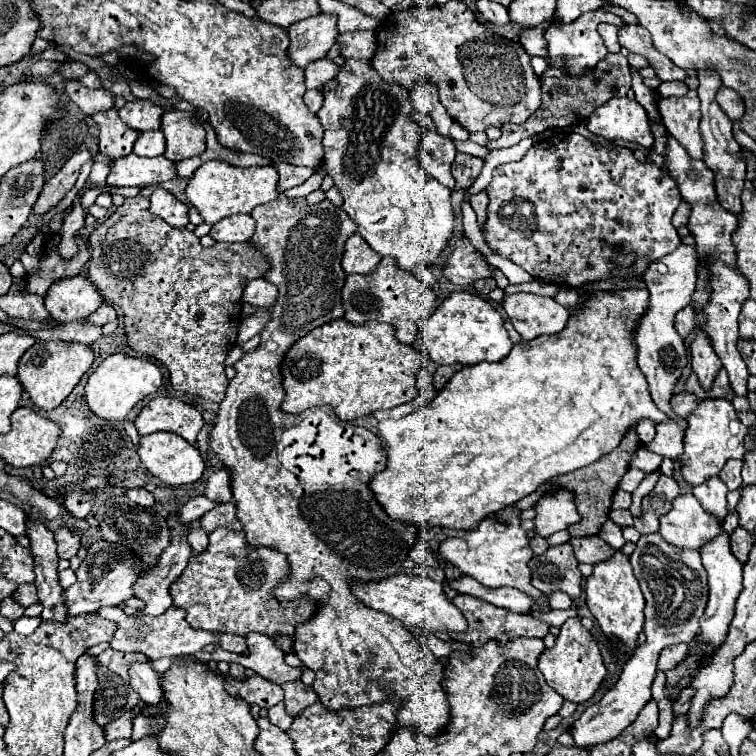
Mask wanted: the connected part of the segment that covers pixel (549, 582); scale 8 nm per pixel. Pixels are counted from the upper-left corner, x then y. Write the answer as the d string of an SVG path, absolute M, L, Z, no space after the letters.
M570 544L552 546L544 554L534 556L528 568L532 572L532 586L542 594L566 592L574 600L582 592L582 574Z

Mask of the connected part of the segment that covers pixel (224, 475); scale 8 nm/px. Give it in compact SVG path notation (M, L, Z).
M222 468L218 472L214 472L208 482L206 482L206 490L204 496L212 502L232 502L232 492L230 492L230 474Z

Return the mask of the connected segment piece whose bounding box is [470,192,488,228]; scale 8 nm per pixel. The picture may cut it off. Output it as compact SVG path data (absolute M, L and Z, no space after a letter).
M480 192L480 194L476 194L476 196L470 198L470 204L472 204L472 208L474 208L476 216L478 216L478 224L480 224L480 228L482 228L482 224L486 222L486 204L488 204L488 196L486 196L484 192Z

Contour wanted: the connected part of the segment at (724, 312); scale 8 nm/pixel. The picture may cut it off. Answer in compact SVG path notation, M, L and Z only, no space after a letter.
M670 138L670 142L668 142L666 158L668 158L666 168L670 170L670 176L680 186L682 198L692 206L692 216L690 216L688 228L696 236L698 256L700 258L708 256L708 254L712 256L710 258L710 270L714 274L712 298L710 298L710 304L704 308L706 332L710 334L712 346L714 346L716 354L720 356L724 368L728 370L732 390L738 396L746 396L748 394L748 388L746 388L748 370L746 370L746 364L744 364L740 352L736 350L736 342L738 342L738 316L740 316L740 308L744 304L744 298L748 298L748 282L744 282L744 278L734 268L736 258L734 258L734 248L732 248L732 240L730 240L732 232L738 228L738 214L728 212L720 206L720 202L716 198L712 170L708 170L708 166L702 160L692 160L688 156L688 152L674 138Z

